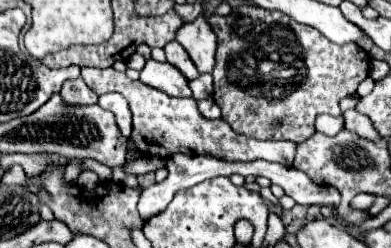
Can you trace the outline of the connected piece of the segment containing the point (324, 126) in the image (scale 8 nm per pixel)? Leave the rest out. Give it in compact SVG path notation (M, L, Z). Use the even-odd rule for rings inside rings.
M326 114L317 116L315 121L315 128L318 132L325 134L326 136L336 136L344 126L344 120L342 116L333 117Z

